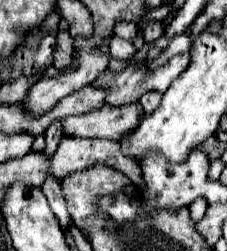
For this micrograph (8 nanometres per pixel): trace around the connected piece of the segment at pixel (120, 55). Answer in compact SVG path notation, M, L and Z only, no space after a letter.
M115 36L111 40L111 56L115 60L131 60L135 54L137 54L137 48L131 42L127 42L127 40L119 38L119 36Z

